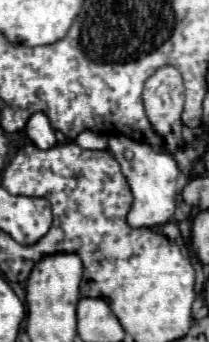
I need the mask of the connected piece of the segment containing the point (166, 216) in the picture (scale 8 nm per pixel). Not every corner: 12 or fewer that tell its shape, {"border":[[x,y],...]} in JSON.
{"border":[[112,135],[108,149],[132,189],[130,227],[166,225],[178,161]]}

